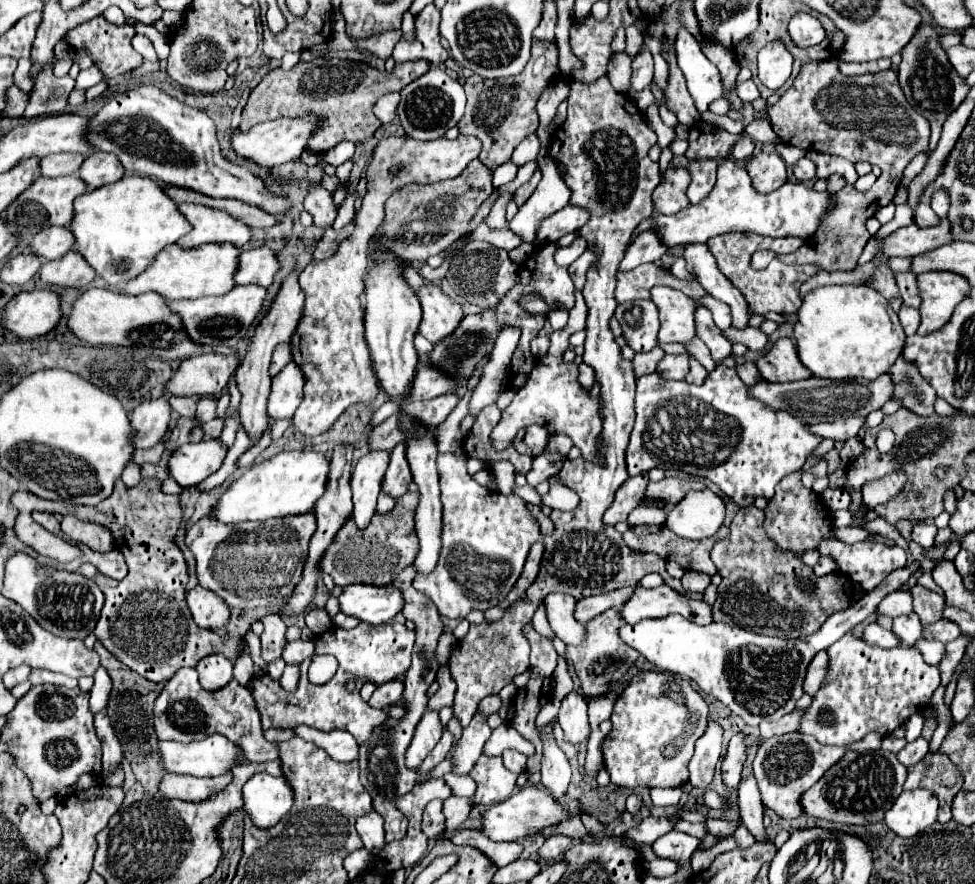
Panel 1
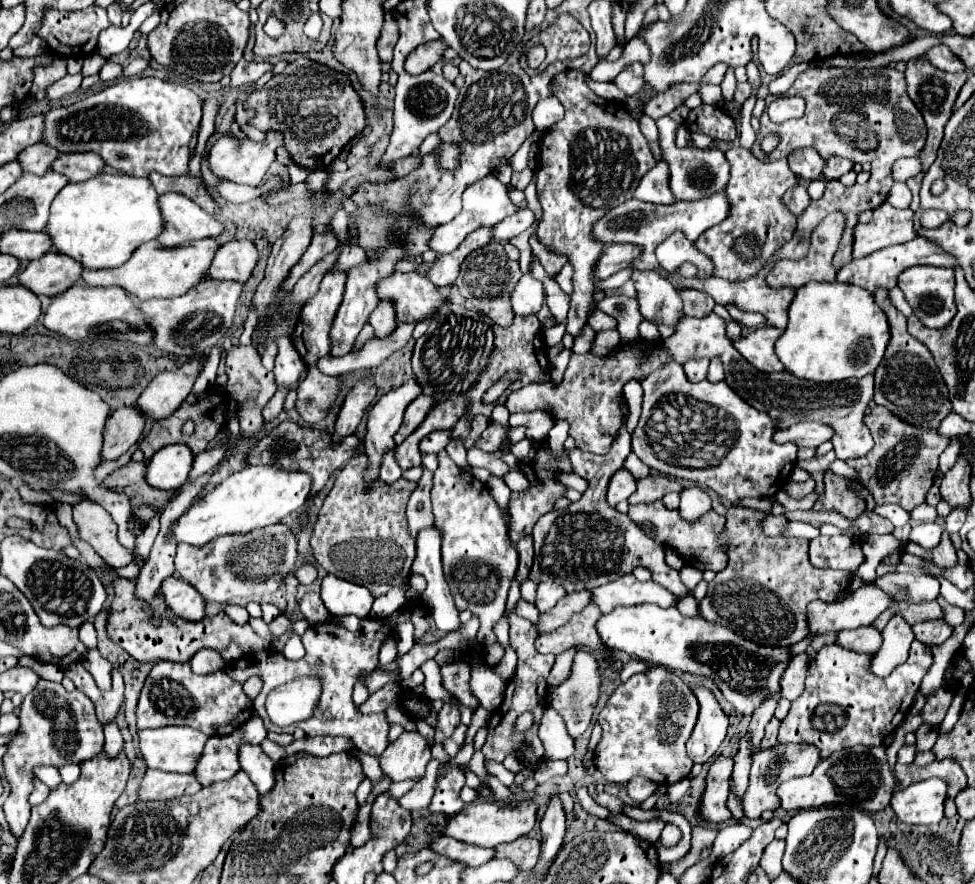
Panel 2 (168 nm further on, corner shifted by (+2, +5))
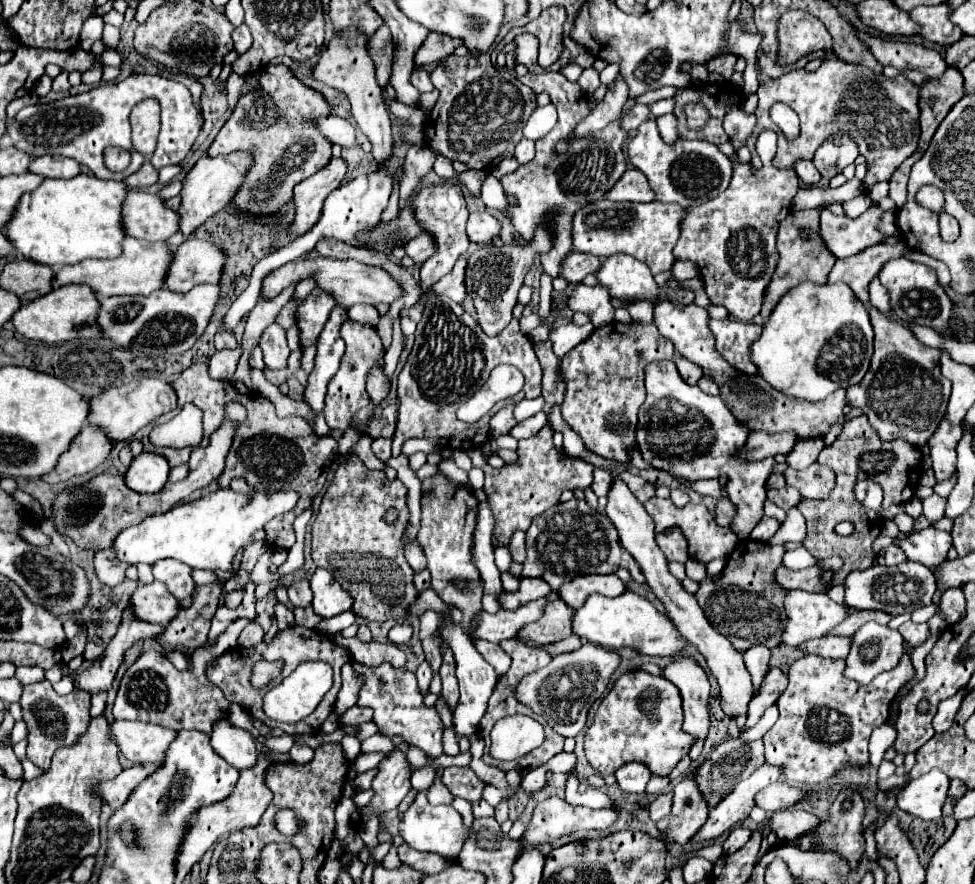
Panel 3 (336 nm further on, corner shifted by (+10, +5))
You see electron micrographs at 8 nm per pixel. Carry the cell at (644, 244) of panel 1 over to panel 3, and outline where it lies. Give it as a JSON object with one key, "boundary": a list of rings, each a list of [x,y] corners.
{"boundary":[[[571,252],[571,256],[567,256],[567,264],[563,264],[563,278],[571,284],[579,284],[585,276],[595,274],[597,268],[601,268],[601,262],[603,258],[597,258],[593,254]]]}

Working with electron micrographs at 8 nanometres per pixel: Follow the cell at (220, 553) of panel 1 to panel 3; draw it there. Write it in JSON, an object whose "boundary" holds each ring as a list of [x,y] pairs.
{"boundary":[[[159,560],[153,566],[153,576],[155,580],[161,580],[167,584],[167,588],[173,592],[173,596],[177,596],[179,600],[187,600],[193,596],[195,592],[195,582],[191,576],[193,568],[179,562],[179,560]]]}

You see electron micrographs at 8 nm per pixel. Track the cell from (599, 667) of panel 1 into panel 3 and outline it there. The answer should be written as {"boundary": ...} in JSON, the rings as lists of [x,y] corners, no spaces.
{"boundary":[[[555,600],[555,604],[547,604],[547,614],[535,624],[529,624],[519,632],[519,638],[533,640],[535,644],[555,644],[573,634],[573,608],[563,600]]]}

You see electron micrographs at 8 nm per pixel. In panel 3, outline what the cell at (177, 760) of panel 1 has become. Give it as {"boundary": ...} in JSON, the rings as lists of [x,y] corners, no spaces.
{"boundary":[[[117,720],[111,724],[111,730],[121,754],[133,764],[163,764],[169,744],[177,738],[175,730],[145,722]]]}

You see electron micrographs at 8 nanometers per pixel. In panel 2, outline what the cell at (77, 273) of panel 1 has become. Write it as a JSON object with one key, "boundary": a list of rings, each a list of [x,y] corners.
{"boundary":[[[51,252],[39,260],[31,260],[27,268],[19,272],[19,282],[37,296],[57,296],[79,280],[81,270],[81,264],[75,264],[69,256]]]}

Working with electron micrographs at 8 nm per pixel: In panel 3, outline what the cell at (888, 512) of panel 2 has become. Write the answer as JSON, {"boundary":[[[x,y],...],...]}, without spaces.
{"boundary":[[[905,512],[897,514],[897,516],[893,518],[893,522],[897,524],[897,528],[899,528],[903,534],[907,534],[907,532],[913,530],[913,518],[911,518],[909,514],[905,514]]]}

